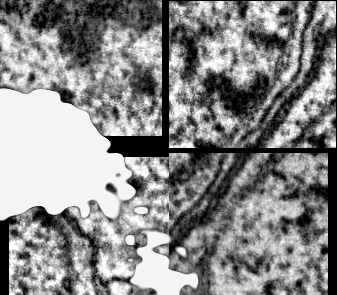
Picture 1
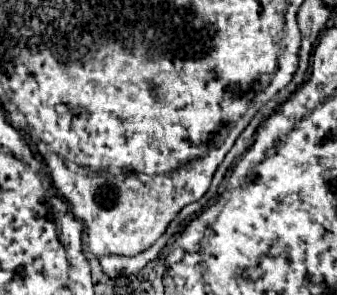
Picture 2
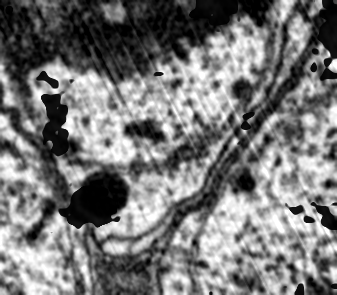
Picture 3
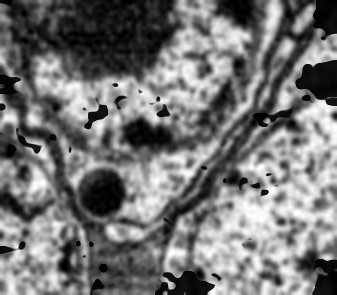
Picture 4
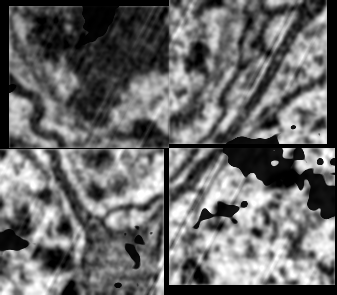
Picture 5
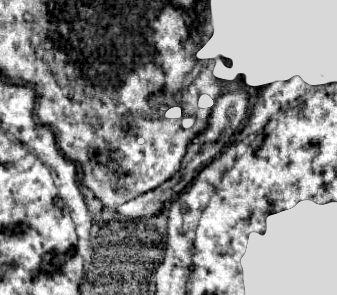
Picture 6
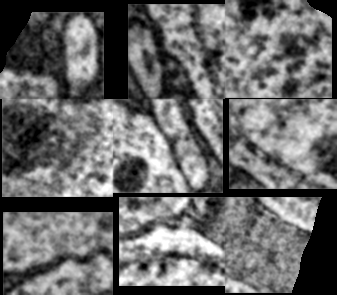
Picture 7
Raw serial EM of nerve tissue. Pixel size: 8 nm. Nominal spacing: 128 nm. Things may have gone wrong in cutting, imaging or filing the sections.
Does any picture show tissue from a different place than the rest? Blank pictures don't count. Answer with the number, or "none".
none

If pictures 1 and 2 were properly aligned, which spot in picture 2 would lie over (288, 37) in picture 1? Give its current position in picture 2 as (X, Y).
(290, 36)

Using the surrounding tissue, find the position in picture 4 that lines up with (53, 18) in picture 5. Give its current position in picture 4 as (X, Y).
(45, 13)

